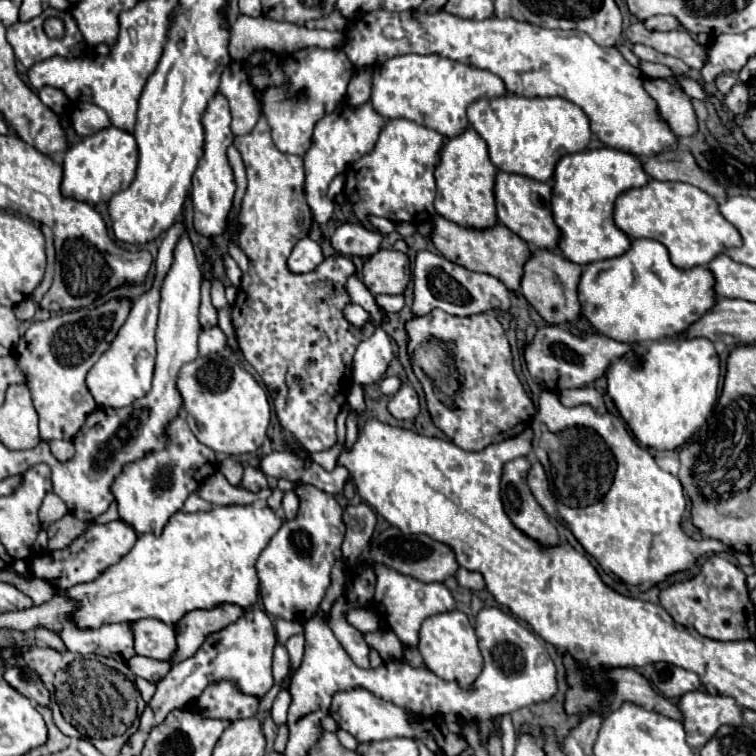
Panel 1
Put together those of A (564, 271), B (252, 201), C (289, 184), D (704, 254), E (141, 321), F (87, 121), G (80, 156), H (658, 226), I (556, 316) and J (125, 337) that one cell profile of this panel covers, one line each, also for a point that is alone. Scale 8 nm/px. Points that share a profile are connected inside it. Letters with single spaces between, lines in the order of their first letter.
A I
B C
D H
E J
F
G

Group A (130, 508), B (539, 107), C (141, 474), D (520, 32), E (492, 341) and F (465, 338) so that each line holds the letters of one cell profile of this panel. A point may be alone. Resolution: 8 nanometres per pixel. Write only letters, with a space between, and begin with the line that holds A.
A C
B
D
E F

